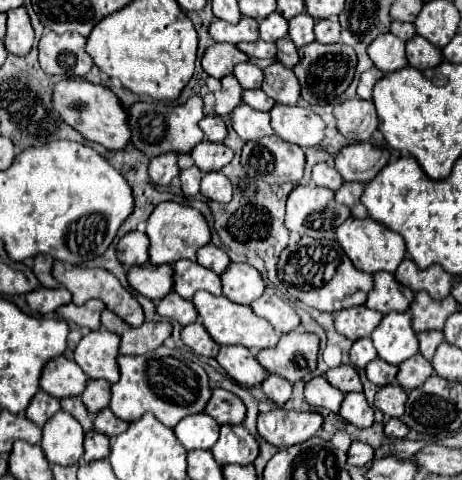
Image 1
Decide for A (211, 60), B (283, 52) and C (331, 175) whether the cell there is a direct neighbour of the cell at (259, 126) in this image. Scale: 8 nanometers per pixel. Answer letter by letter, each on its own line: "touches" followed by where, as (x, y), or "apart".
A: apart
B: apart
C: apart

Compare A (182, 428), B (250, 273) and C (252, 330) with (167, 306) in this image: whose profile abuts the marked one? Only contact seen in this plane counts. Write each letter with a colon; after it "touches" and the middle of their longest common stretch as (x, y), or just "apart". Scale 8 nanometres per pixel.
A: apart
B: apart
C: touches (195, 308)

